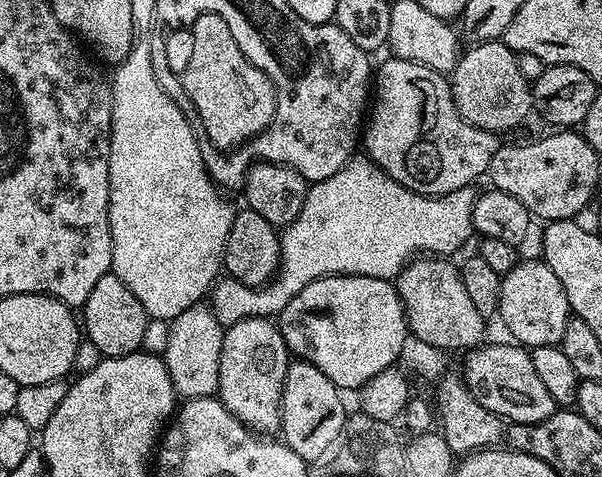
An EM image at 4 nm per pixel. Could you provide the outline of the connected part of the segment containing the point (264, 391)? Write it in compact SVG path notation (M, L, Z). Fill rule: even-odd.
M257 315L229 324L222 332L216 397L245 427L258 433L277 432L282 425L284 377L290 362L290 350L273 318Z

